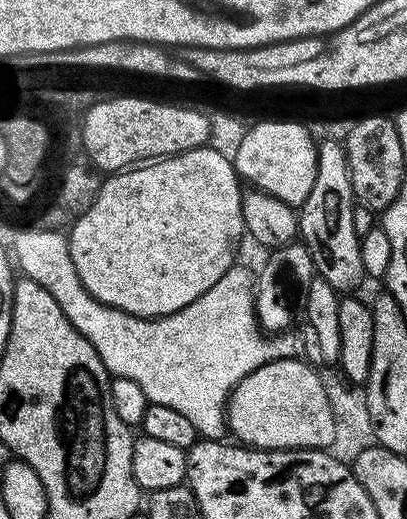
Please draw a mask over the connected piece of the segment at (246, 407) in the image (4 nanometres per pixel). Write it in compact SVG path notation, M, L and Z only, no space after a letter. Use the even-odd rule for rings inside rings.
M301 358L292 360L272 360L263 366L259 366L255 370L251 370L251 374L247 374L247 378L243 378L233 388L232 394L229 395L227 405L227 428L231 433L232 439L240 442L253 449L324 449L329 450L332 446L332 438L335 437L335 415L332 414L331 405L327 400L327 393L320 382L319 371L314 365L306 362Z

